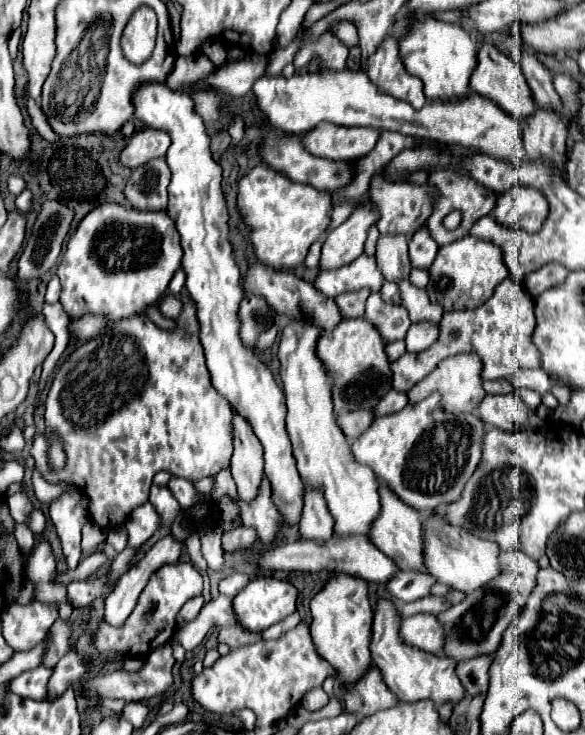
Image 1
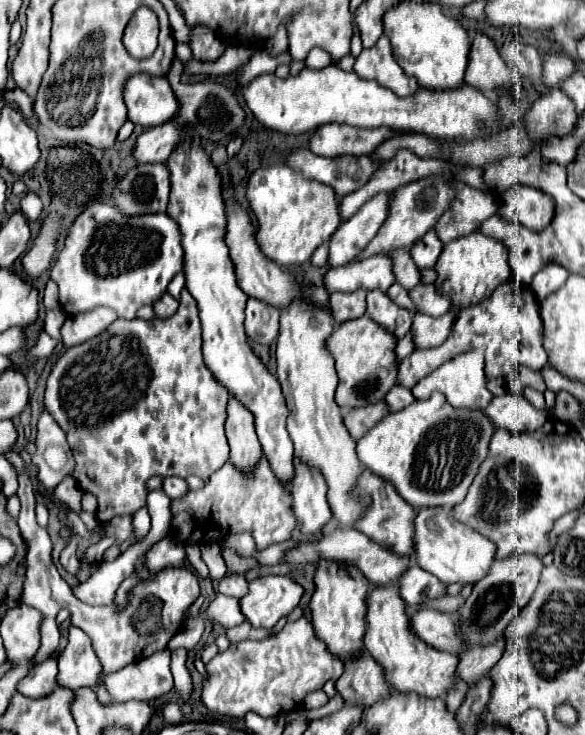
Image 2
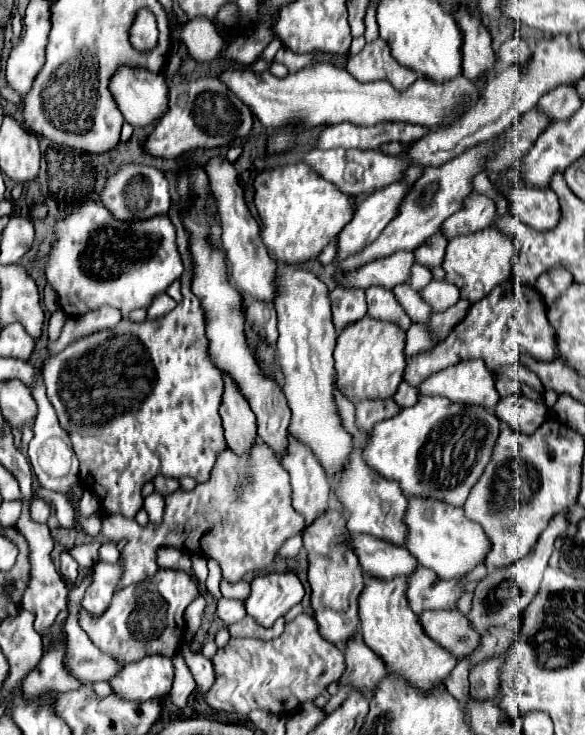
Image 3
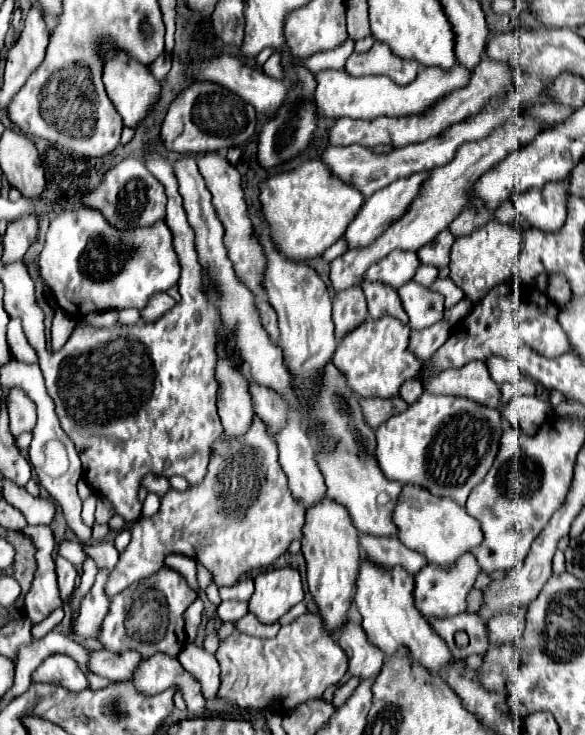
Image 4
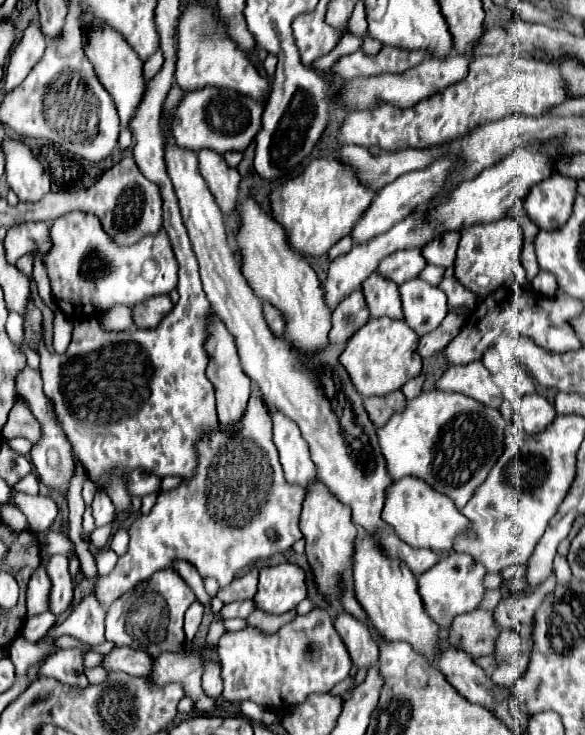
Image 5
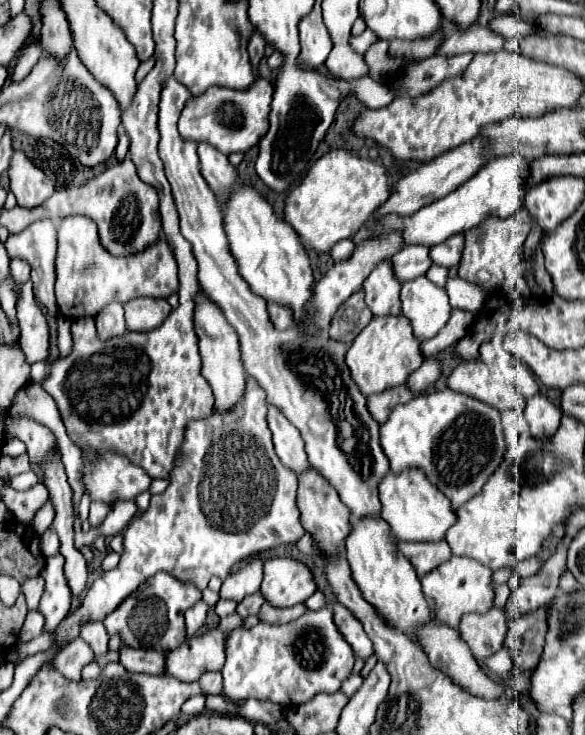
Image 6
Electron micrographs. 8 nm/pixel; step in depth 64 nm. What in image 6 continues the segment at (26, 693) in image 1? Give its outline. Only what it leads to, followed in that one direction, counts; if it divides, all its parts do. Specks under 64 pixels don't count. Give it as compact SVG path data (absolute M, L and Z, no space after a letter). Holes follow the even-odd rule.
M81 638L66 646L54 660L56 670L60 670L70 680L80 680L80 670L94 660L90 646Z

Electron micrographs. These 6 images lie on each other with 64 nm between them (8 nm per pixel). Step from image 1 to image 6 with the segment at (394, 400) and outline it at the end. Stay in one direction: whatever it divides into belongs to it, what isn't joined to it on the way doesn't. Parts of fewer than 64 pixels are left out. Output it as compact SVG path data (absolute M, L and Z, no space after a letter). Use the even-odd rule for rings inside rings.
M424 358L422 366L408 378L408 386L418 396L418 394L426 392L430 386L434 386L440 376L442 376L442 360Z

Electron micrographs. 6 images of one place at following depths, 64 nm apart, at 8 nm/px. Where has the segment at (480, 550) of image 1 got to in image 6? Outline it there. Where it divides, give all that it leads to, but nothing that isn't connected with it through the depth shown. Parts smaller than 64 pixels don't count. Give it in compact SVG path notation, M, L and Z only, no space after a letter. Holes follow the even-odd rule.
M404 468L400 474L388 470L378 486L382 510L380 516L390 524L394 538L410 542L442 540L446 530L456 522L456 514L450 508L450 500L428 482L426 474L420 468Z

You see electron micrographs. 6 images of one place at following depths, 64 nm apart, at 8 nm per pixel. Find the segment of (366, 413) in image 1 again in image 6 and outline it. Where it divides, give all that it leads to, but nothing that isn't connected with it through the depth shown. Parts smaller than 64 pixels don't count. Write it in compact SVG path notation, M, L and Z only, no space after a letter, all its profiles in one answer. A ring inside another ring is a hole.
M402 384L398 386L396 390L386 390L384 394L376 394L376 396L370 396L368 398L368 408L372 412L372 416L384 424L388 420L388 414L392 412L392 408L400 402L408 402L410 398L414 396L414 392L410 392L408 384Z

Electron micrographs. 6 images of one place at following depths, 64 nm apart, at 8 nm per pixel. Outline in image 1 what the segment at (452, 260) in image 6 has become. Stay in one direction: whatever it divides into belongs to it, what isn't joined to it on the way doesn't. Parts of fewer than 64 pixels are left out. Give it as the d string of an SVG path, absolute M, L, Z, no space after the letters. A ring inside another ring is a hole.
M426 228L418 230L412 238L410 238L410 258L412 258L412 266L414 268L430 268L436 252L438 252L438 244L434 238L430 238L430 232Z

